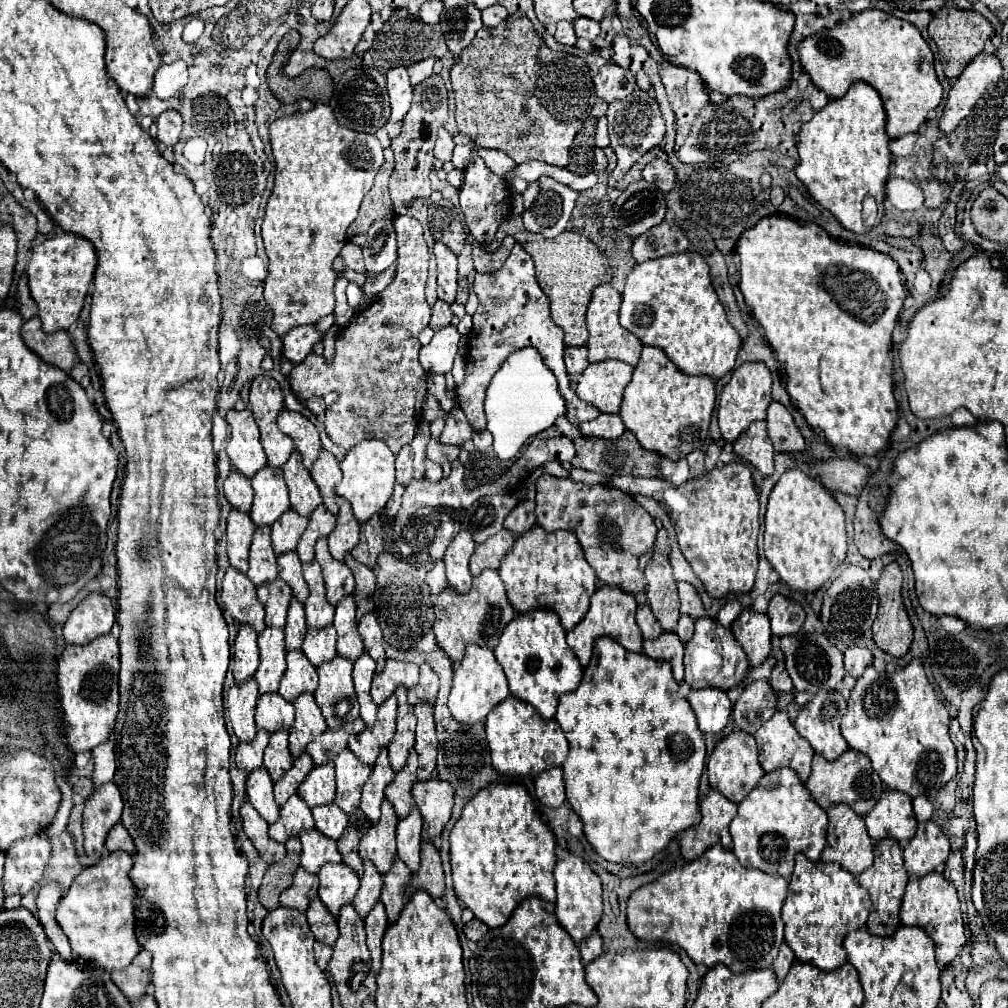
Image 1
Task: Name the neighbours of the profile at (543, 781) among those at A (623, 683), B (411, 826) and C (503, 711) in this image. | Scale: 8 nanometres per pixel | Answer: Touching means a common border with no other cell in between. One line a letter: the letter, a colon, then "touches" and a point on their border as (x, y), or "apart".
A: touches (564, 783)
B: apart
C: touches (548, 768)

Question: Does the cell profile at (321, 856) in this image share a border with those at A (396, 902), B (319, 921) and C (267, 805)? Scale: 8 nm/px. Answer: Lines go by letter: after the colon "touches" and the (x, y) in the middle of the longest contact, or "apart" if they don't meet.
A: apart
B: apart
C: apart

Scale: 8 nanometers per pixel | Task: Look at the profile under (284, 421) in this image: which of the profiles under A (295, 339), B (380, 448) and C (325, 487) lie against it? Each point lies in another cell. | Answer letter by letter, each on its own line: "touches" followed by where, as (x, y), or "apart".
A: apart
B: apart
C: touches (315, 460)

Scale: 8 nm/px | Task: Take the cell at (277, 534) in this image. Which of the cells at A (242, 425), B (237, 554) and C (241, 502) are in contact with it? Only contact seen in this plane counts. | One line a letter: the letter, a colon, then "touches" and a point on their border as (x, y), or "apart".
A: apart
B: apart
C: apart

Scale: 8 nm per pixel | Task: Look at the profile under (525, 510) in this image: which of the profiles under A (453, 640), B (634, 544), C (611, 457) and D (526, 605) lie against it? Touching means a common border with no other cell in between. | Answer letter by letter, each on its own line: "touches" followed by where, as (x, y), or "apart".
A: apart
B: touches (534, 512)
C: apart
D: touches (526, 531)

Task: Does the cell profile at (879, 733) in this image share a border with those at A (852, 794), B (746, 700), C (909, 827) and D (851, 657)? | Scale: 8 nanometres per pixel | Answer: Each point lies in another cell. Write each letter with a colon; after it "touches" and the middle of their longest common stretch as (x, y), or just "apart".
A: touches (870, 764)
B: apart
C: touches (899, 791)
D: touches (863, 671)

